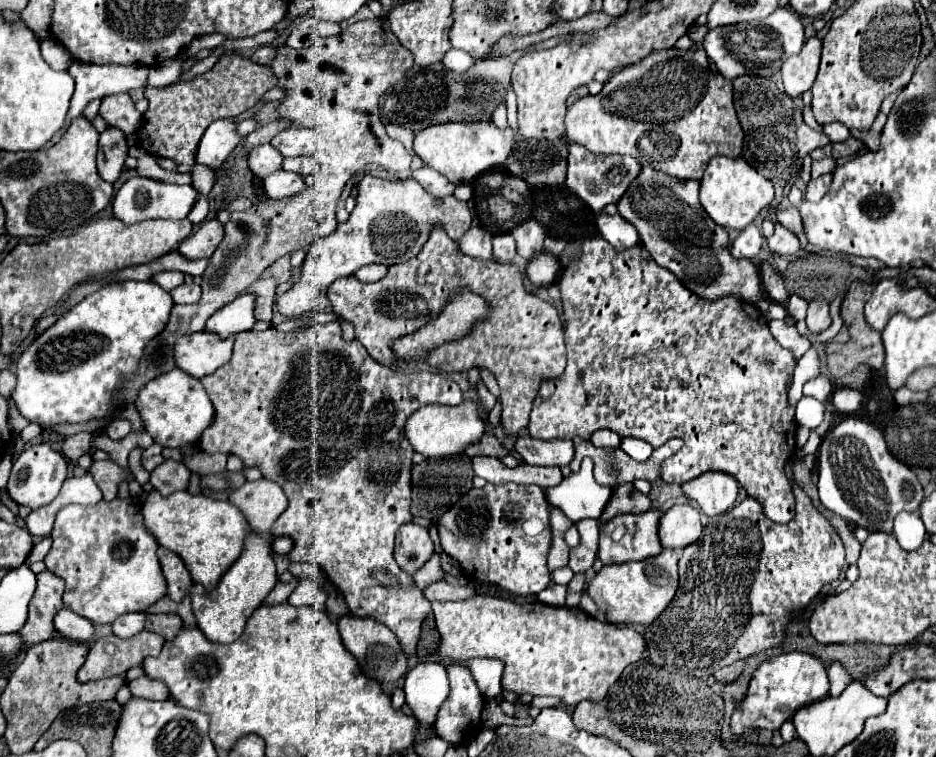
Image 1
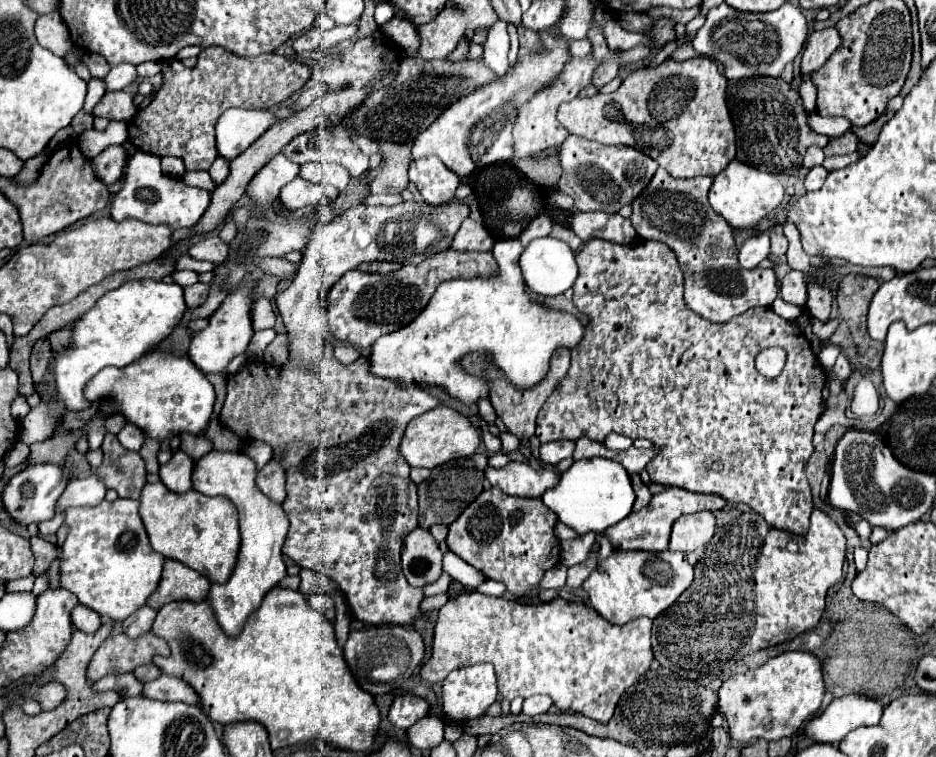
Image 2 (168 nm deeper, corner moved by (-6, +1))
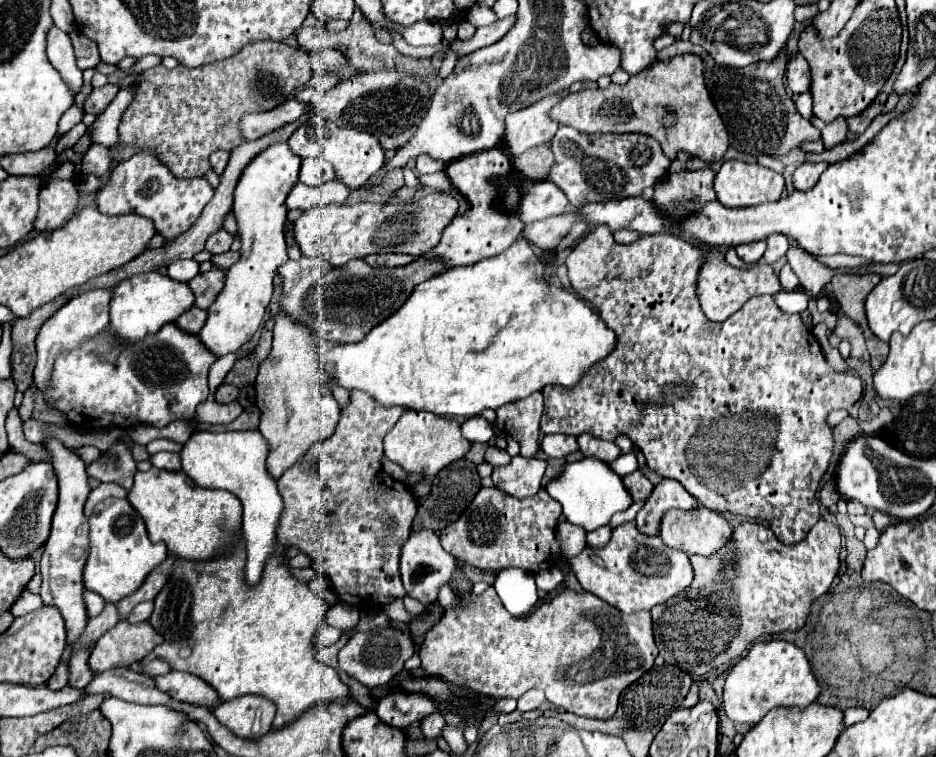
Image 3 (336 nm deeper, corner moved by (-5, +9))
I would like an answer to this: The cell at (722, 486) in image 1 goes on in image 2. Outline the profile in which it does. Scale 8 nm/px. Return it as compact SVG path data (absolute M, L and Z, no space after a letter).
M668 487L662 493L654 495L646 509L630 513L630 517L626 517L626 521L620 521L618 525L612 525L610 529L606 529L606 535L610 537L610 541L614 543L616 549L664 551L664 549L668 549L670 527L680 515L690 515L690 513L698 513L698 511L718 511L724 507L726 507L726 501L718 495L698 495L698 493Z

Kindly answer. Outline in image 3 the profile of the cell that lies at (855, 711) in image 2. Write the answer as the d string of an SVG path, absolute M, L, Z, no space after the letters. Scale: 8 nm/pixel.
M849 707L849 709L843 709L843 723L845 723L845 727L849 727L853 723L867 719L867 715L869 715L869 709L865 709L865 707Z

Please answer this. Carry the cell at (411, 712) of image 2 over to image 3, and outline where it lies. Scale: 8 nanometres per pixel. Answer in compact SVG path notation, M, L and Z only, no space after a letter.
M391 693L379 699L377 711L379 719L387 725L405 729L407 725L425 719L431 713L437 713L437 705L431 697L423 693Z

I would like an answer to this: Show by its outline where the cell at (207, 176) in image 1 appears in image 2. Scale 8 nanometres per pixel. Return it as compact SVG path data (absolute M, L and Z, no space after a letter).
M218 157L218 159L212 163L212 167L208 169L208 173L210 173L212 181L214 181L216 185L220 185L220 183L228 177L228 173L230 173L230 169L228 169L228 161L226 161L224 157Z

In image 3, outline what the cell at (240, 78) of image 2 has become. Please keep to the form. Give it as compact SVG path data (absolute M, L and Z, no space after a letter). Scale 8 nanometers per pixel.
M275 41L245 45L237 55L209 65L179 65L175 69L157 65L143 71L137 95L121 117L121 151L111 151L111 157L113 161L123 161L139 147L153 147L159 151L161 163L177 177L203 177L209 171L209 155L213 151L231 151L243 141L237 129L241 113L273 109L309 79L309 55L303 49Z

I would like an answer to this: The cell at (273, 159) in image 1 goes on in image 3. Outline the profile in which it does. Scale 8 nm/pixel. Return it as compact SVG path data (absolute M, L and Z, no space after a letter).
M277 143L265 153L257 155L241 175L241 181L235 189L233 213L239 225L241 239L241 259L227 269L225 287L207 309L209 317L203 329L199 331L201 343L217 357L237 351L245 345L261 325L265 309L273 295L273 277L277 267L287 261L287 245L283 235L283 223L287 217L285 199L293 185L299 181L301 159L291 153L287 143Z

